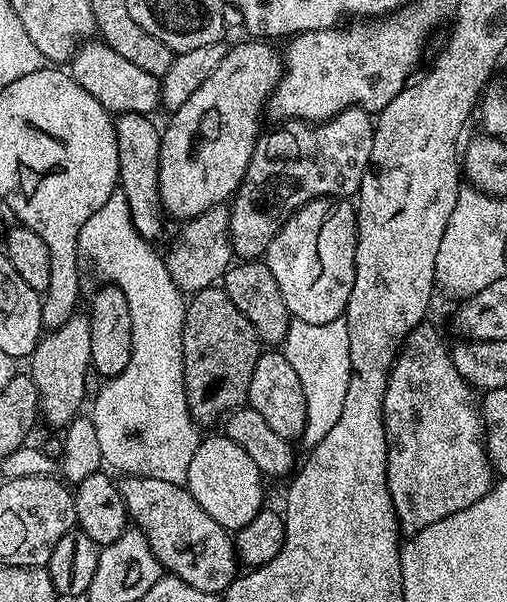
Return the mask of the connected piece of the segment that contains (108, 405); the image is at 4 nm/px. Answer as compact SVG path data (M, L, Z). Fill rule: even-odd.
M119 188L114 190L106 204L94 212L81 226L78 241L79 255L90 259L97 270L113 285L124 292L128 299L128 312L132 312L132 356L128 368L115 378L105 379L94 398L92 419L100 444L100 456L111 471L119 470L119 475L155 477L171 484L186 486L188 468L192 468L192 456L200 441L199 423L190 414L190 401L186 398L184 380L184 352L182 333L187 299L183 291L171 280L166 261L153 248L154 244L136 232L132 224L131 209L127 197Z

